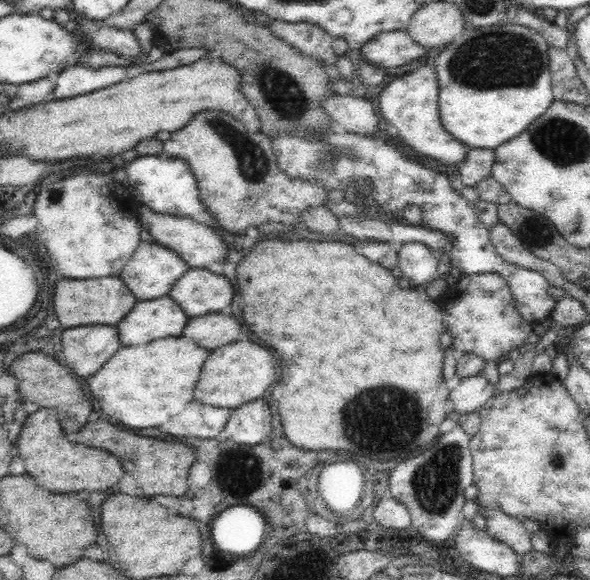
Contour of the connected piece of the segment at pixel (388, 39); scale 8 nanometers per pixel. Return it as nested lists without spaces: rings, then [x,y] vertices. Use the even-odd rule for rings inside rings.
[[[406,30],[385,32],[369,40],[359,48],[361,62],[367,62],[385,70],[409,64],[425,56],[428,48],[417,44]]]

